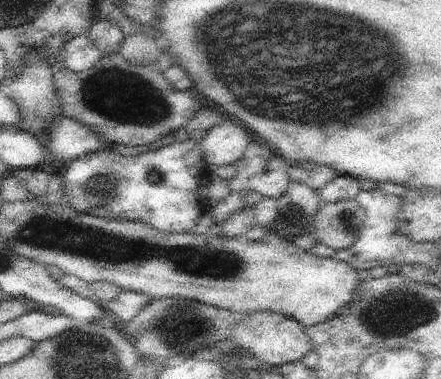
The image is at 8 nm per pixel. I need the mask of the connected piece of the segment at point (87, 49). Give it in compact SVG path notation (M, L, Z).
M85 34L75 36L65 44L61 51L66 68L71 72L83 72L91 69L101 59L101 51Z

